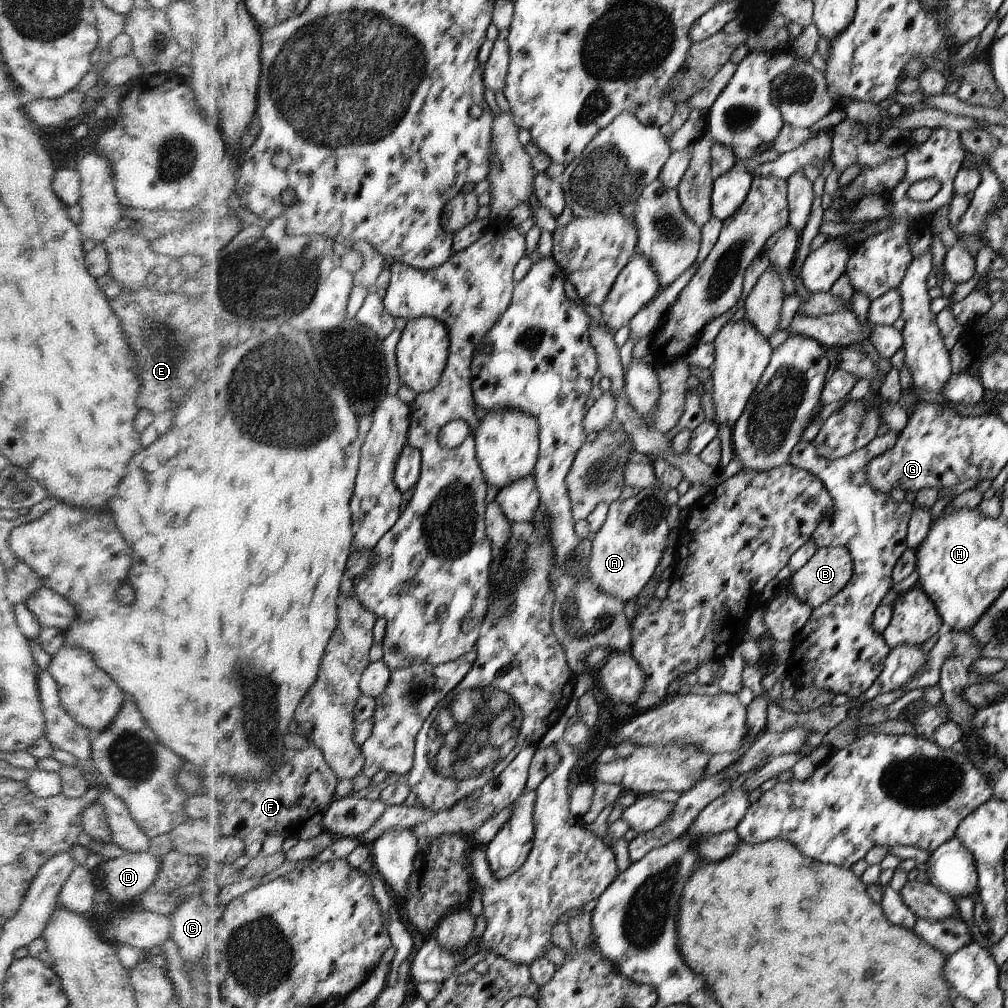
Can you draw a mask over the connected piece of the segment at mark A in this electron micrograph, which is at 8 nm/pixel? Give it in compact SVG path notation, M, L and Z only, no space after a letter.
M664 488L642 489L626 500L609 504L603 527L592 541L589 556L589 578L598 590L627 603L638 596L638 592L652 578L656 566L660 564L662 552L668 542L668 522L670 504L664 498Z

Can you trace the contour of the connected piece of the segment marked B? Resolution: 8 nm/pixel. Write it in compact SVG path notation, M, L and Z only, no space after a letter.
M818 547L816 554L792 574L790 582L796 594L795 597L815 609L842 591L847 586L853 572L854 561L846 547Z

